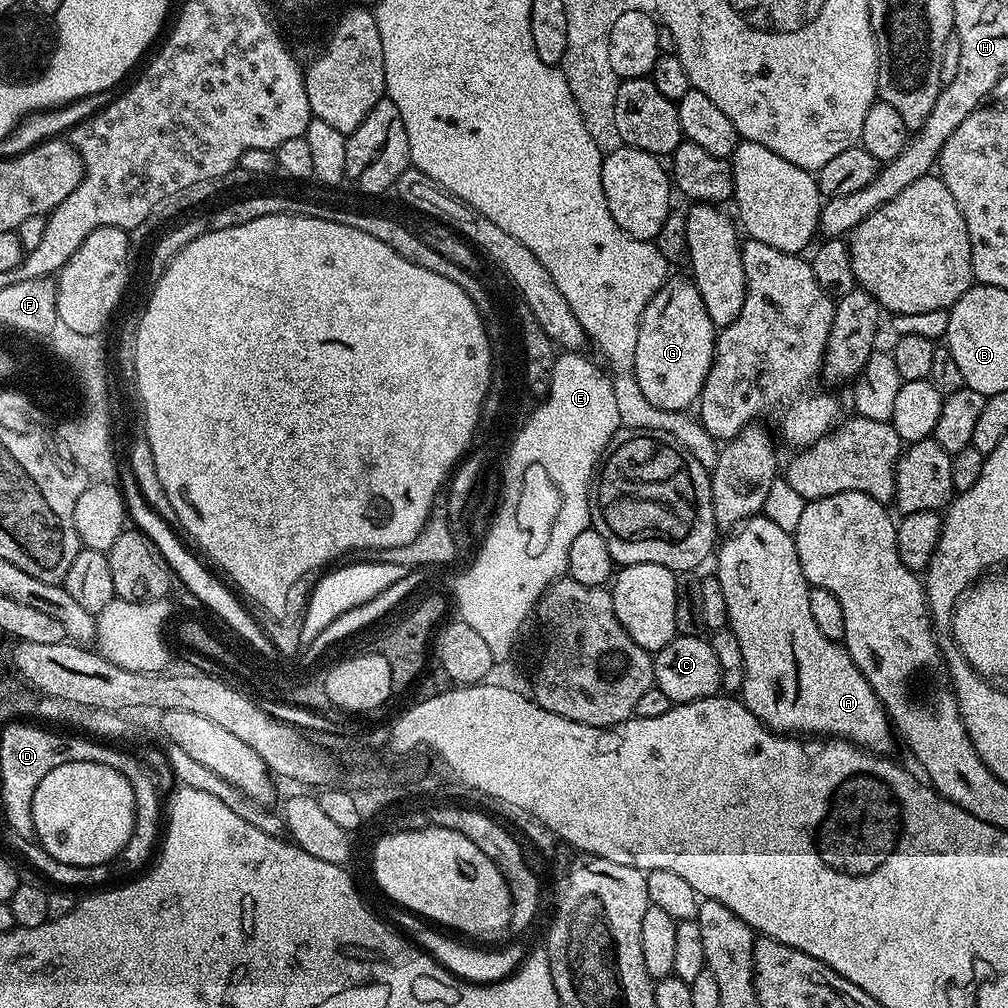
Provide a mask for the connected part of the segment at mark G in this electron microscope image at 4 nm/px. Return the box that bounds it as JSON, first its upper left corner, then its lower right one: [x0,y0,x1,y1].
[634,276,718,412]

